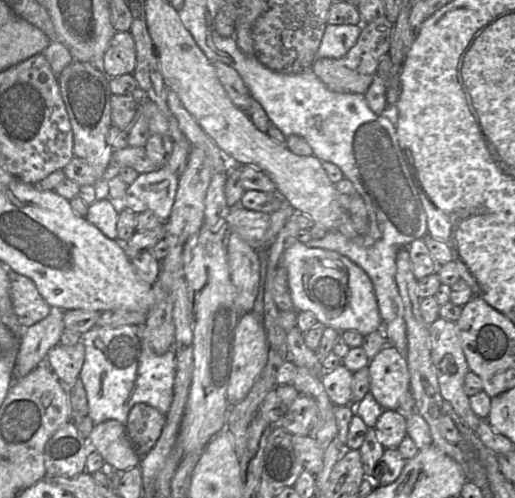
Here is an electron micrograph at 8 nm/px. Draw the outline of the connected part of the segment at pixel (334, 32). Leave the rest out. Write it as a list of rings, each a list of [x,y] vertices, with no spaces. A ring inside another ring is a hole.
[[[362,25],[326,26],[316,59],[339,59],[345,56],[357,43],[362,32]]]

